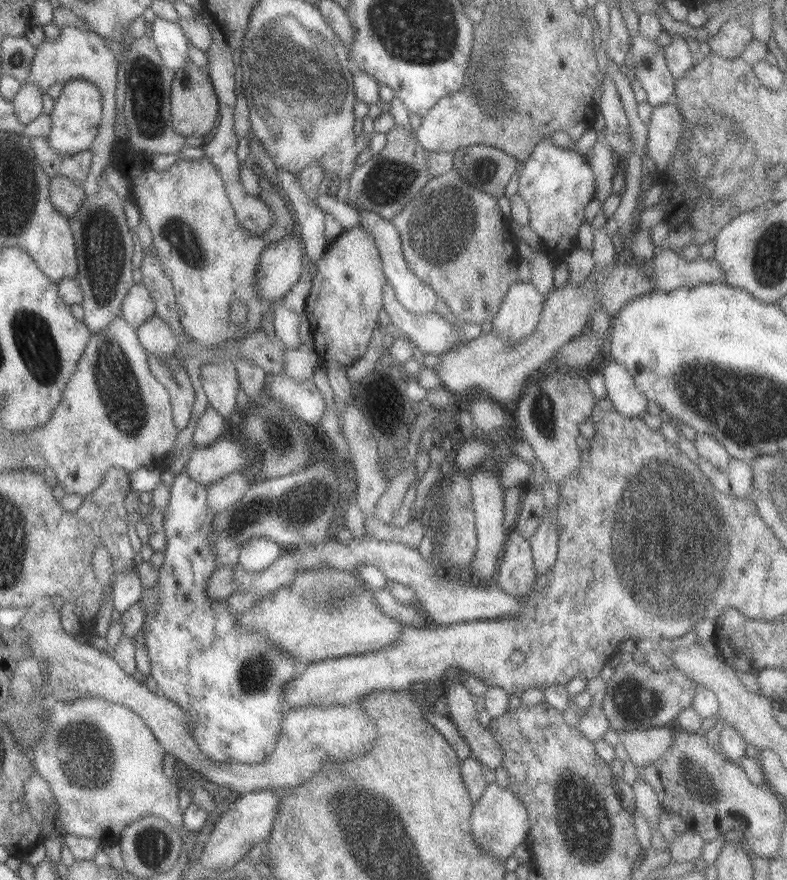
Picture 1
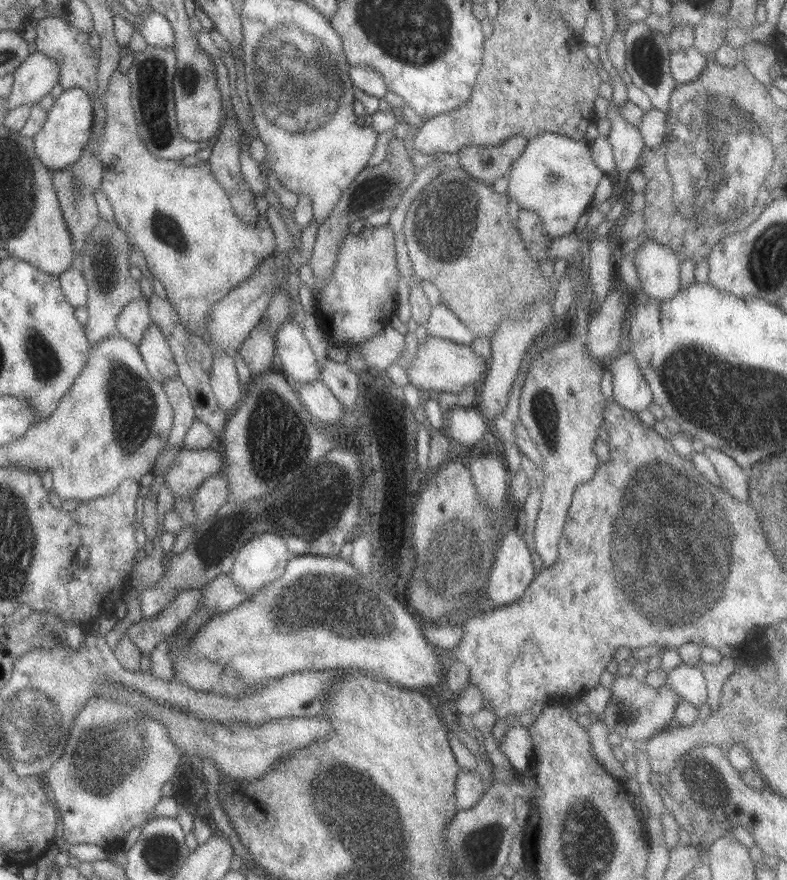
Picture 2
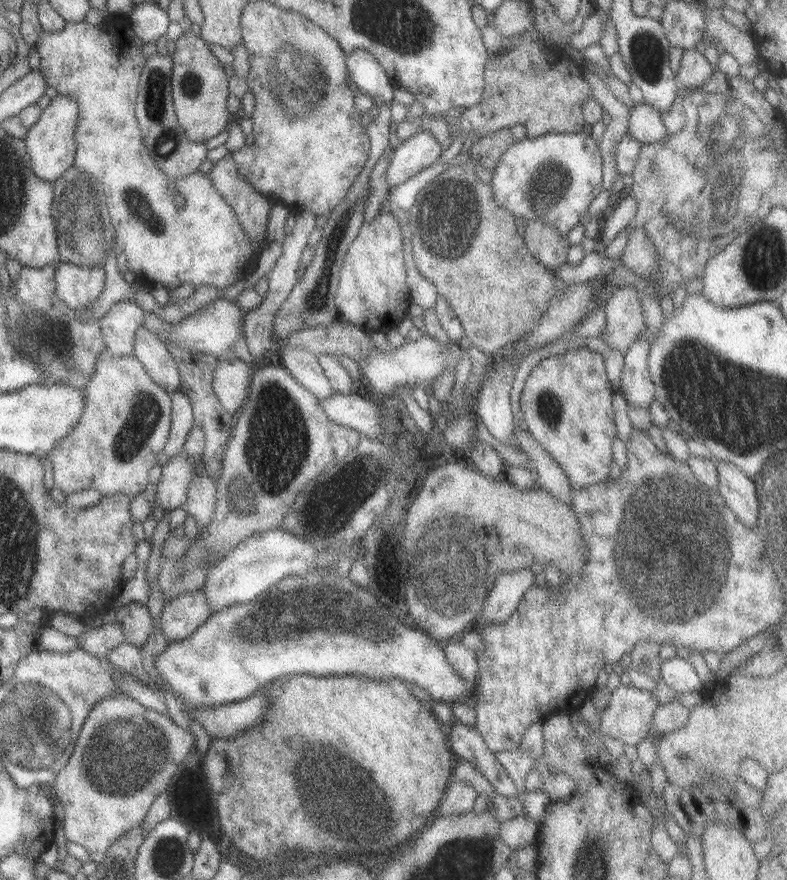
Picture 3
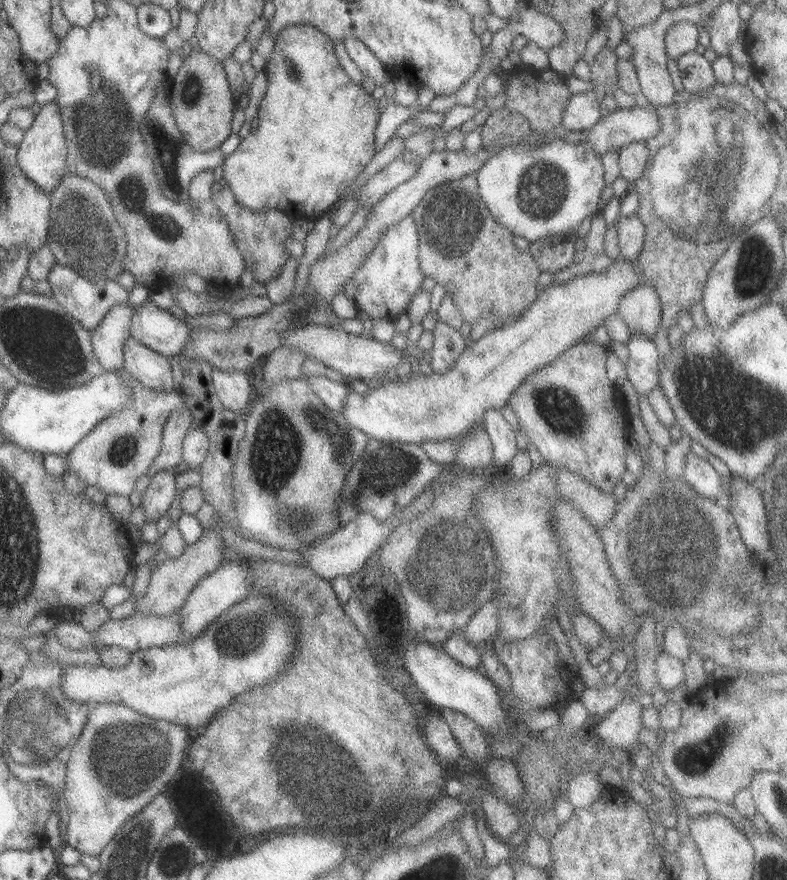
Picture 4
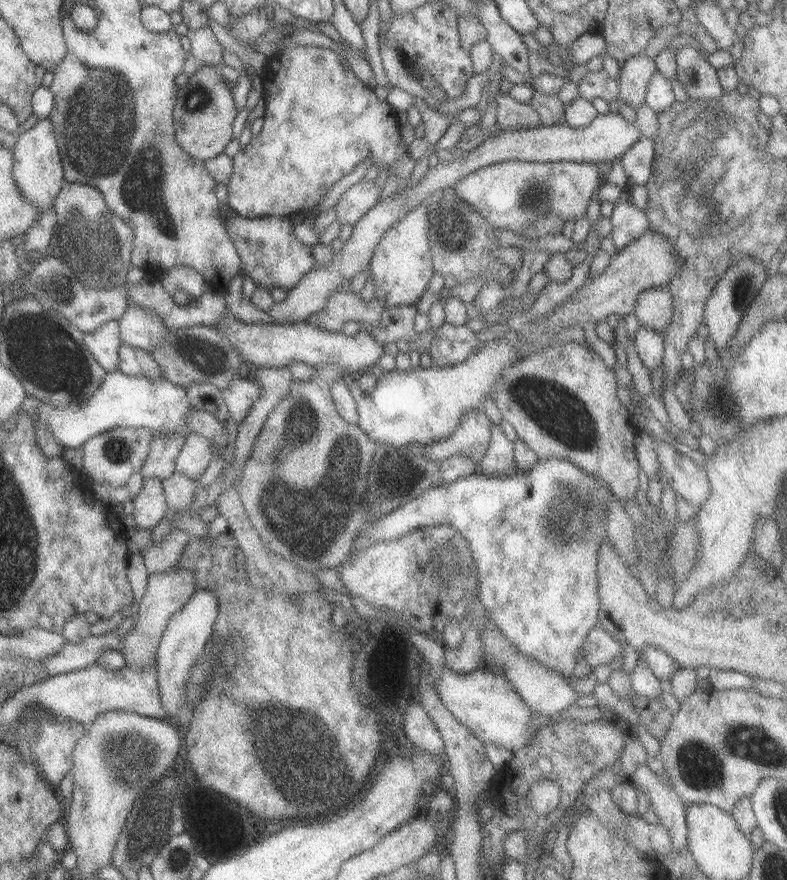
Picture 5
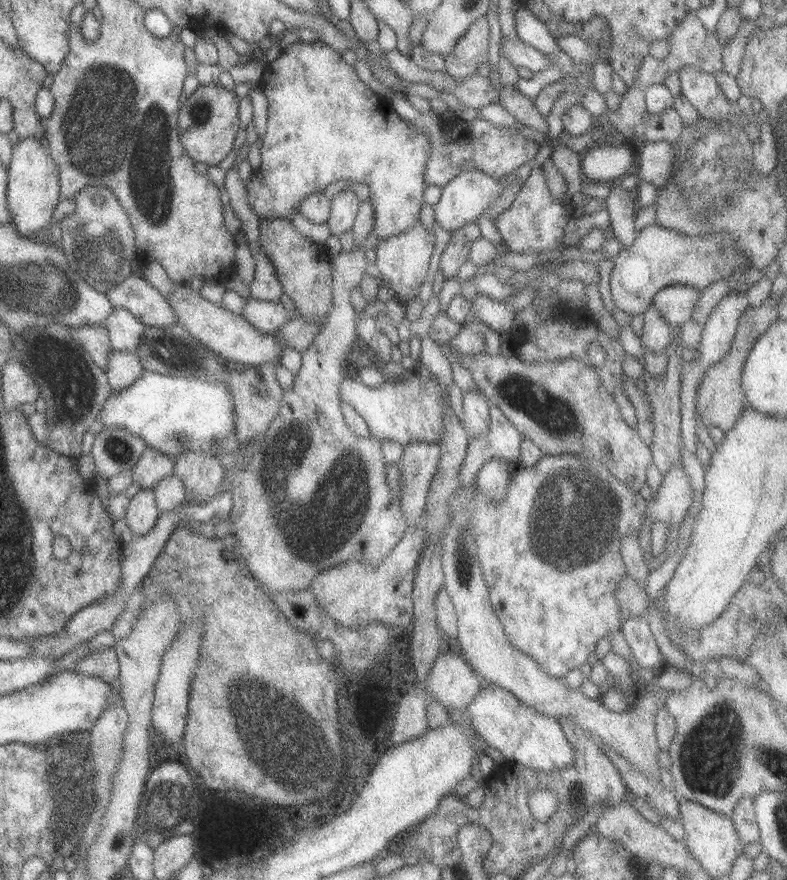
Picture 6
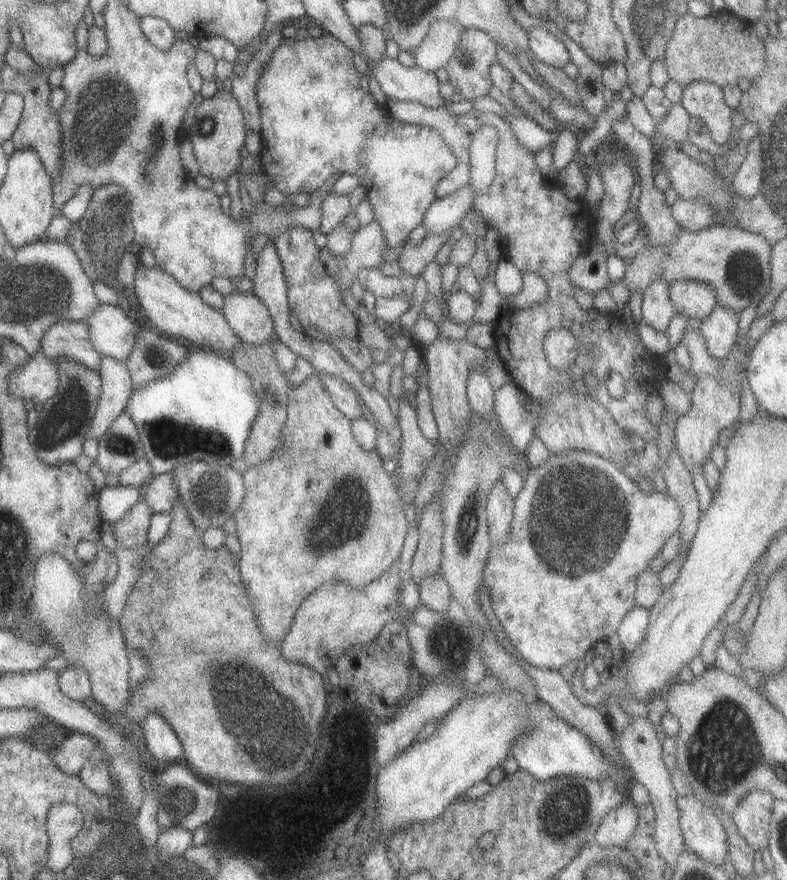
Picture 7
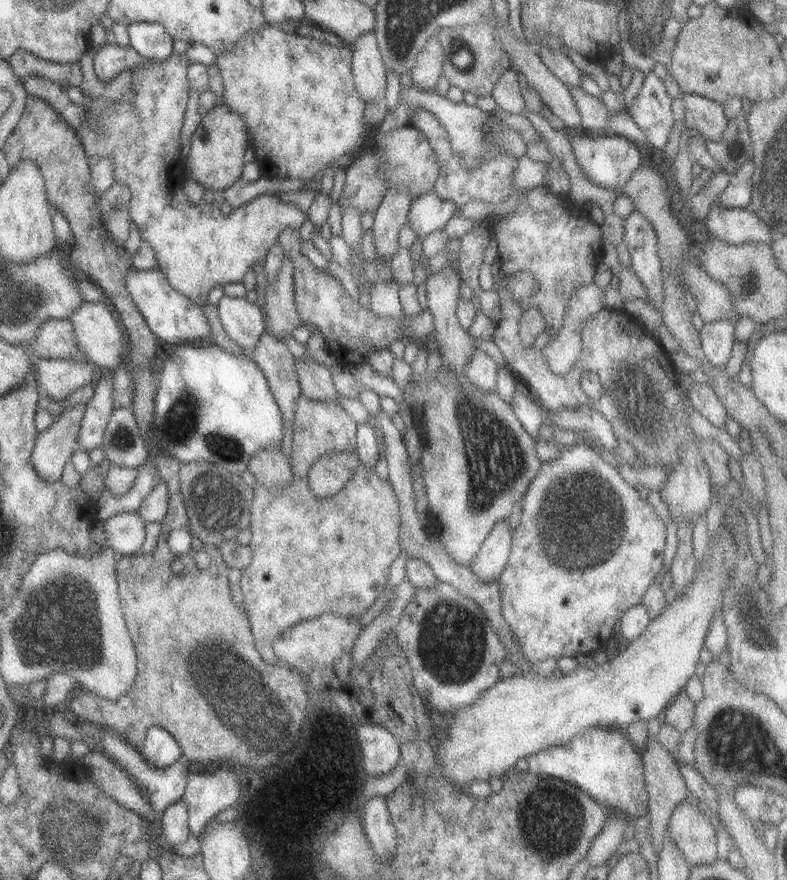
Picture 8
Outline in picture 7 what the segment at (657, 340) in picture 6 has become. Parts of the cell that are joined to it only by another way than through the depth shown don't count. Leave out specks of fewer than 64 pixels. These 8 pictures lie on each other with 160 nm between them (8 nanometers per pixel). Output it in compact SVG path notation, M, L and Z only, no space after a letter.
M655 277L642 290L641 303L642 323L653 330L664 331L674 308L668 297L668 282L663 277Z

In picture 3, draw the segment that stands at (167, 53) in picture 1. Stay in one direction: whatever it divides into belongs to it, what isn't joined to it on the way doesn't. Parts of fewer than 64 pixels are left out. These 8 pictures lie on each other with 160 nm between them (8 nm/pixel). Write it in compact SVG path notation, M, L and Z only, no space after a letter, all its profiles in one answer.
M143 2L135 5L129 12L129 24L132 33L142 44L163 41L163 36L170 22L167 15L156 4Z

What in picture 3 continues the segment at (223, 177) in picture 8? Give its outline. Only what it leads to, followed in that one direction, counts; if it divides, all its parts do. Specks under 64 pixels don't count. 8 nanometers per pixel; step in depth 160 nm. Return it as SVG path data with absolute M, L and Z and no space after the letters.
M185 27L181 36L175 40L170 59L170 95L177 124L187 141L204 144L219 132L223 132L230 120L231 114L227 111L228 76L209 46Z

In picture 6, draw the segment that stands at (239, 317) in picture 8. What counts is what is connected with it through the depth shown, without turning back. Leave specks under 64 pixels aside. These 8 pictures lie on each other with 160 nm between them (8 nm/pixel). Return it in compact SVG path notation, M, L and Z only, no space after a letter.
M251 297L244 299L240 315L261 334L273 333L274 330L276 331L287 319L291 319L291 316L288 316L288 312L286 312L281 303L256 301Z

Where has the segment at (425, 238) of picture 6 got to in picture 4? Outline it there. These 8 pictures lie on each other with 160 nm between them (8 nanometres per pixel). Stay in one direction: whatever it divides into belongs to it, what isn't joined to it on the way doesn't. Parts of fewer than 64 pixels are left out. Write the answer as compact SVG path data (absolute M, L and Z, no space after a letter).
M409 214L385 230L372 252L343 285L341 293L371 320L390 320L396 314L404 312L411 297L420 290L423 278L418 261L417 229L413 217Z

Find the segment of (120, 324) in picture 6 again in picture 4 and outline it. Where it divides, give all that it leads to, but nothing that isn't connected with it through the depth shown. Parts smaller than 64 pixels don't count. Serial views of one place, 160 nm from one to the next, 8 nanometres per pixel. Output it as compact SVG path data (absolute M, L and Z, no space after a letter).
M148 300L131 309L131 339L163 357L179 355L193 328Z

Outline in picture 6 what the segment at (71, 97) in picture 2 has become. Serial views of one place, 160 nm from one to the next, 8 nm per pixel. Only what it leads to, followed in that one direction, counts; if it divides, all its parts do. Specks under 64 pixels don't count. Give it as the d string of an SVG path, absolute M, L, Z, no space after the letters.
M31 138L17 141L16 144L12 146L10 161L6 168L5 198L7 203L6 207L10 214L10 222L12 222L12 225L15 227L17 234L22 237L28 238L33 232L45 229L52 220L51 215L55 205L61 199L58 194L59 185L56 168L48 151L44 140L37 142L35 139Z

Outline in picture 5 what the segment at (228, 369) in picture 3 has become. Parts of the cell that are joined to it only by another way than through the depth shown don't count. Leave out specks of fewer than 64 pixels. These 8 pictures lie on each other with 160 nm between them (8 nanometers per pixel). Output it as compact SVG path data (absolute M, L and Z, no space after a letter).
M237 377L220 391L223 404L235 425L239 425L247 417L259 393L259 384L255 379L243 380Z

